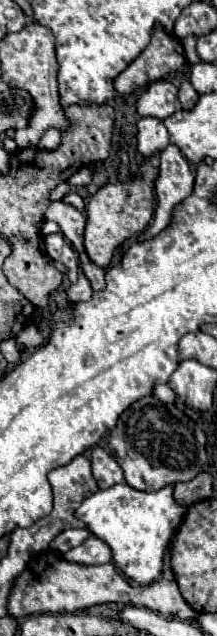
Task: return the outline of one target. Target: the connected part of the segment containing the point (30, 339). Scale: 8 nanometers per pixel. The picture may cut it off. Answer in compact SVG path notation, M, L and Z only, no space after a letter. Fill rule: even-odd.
M28 325L28 327L24 327L24 329L16 335L16 341L18 341L20 345L28 347L28 349L36 349L36 347L40 347L40 345L44 343L44 335L38 333L34 325Z

